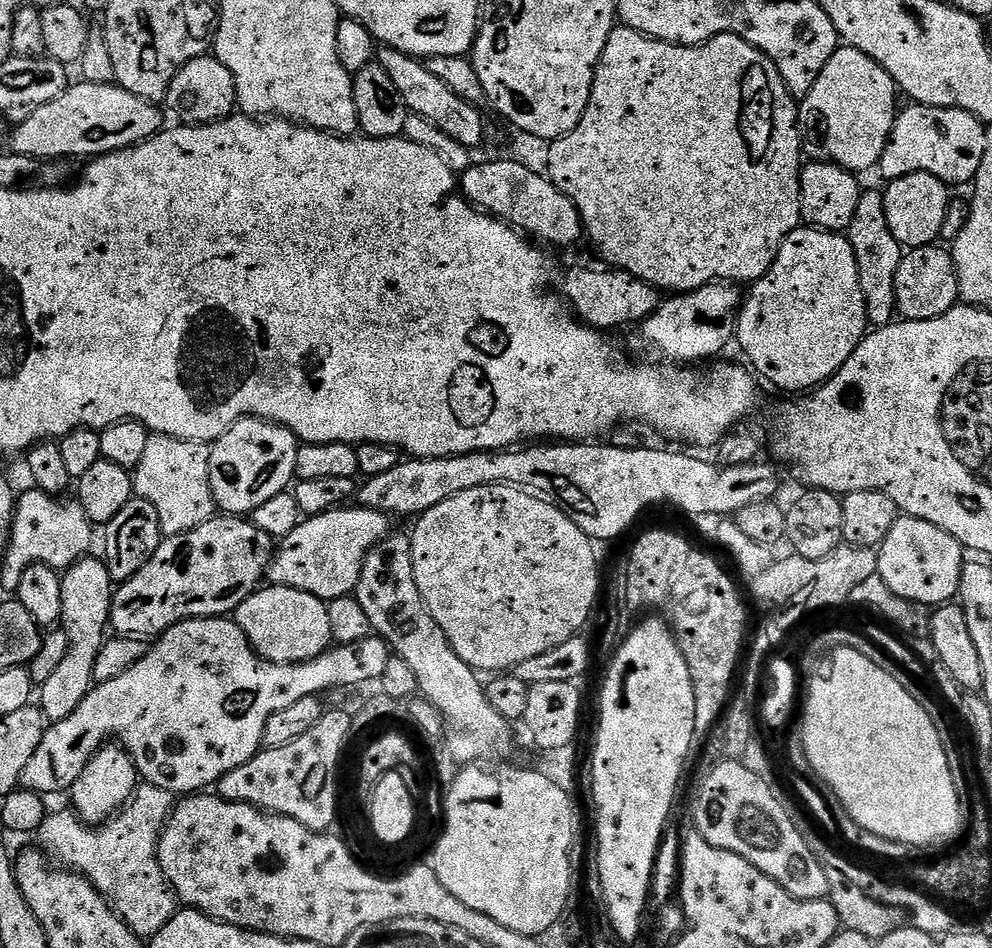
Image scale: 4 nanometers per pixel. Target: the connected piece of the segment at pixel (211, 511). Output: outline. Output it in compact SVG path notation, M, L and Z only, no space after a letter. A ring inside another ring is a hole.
M149 435L142 462L134 469L132 490L139 499L158 510L158 522L165 537L177 536L202 526L217 515L210 490L211 447L198 440L179 440L173 436Z

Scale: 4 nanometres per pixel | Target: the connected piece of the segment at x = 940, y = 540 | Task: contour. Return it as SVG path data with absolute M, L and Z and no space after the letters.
M901 515L890 526L876 557L879 576L896 595L923 606L949 603L956 596L966 563L966 549L946 530L913 516Z

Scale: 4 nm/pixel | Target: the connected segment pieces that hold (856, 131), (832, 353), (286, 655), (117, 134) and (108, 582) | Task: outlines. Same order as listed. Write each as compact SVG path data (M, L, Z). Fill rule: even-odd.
M837 48L830 62L826 62L822 74L818 74L818 82L810 86L810 94L806 94L798 104L803 155L808 158L827 157L831 163L853 174L868 172L871 168L873 171L880 163L882 150L886 150L886 142L898 115L896 96L898 97L896 83L890 78L890 74L886 74L886 70L882 70L882 66L878 66L878 62L856 48Z
M801 226L782 242L768 273L747 289L738 309L735 339L738 344L740 340L751 371L761 381L769 380L784 392L804 394L826 383L844 365L846 358L864 341L869 328L866 302L858 282L858 262L847 235Z
M261 586L237 606L236 624L260 656L279 664L301 664L318 658L333 643L325 601L314 594L286 586Z
M73 83L54 102L46 102L46 106L38 106L30 118L15 125L12 131L10 151L19 156L35 156L44 162L56 162L63 156L84 156L95 158L105 156L108 152L117 152L123 148L133 148L144 140L158 135L165 127L165 113L159 112L157 105L150 100L138 98L138 94L130 94L130 90L121 88L119 84L85 84Z
M89 554L63 573L62 614L60 624L66 634L66 658L58 665L55 674L50 674L45 684L41 685L42 701L40 707L45 719L56 723L68 718L78 708L89 690L94 686L94 662L98 662L98 650L102 650L106 639L106 629L112 615L112 593L114 582L110 578L103 559Z

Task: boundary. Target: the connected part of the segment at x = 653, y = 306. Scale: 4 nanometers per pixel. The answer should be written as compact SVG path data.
M572 268L564 276L563 299L589 328L609 330L624 328L627 324L636 326L660 307L662 296L654 285L634 278L628 272L600 268Z

